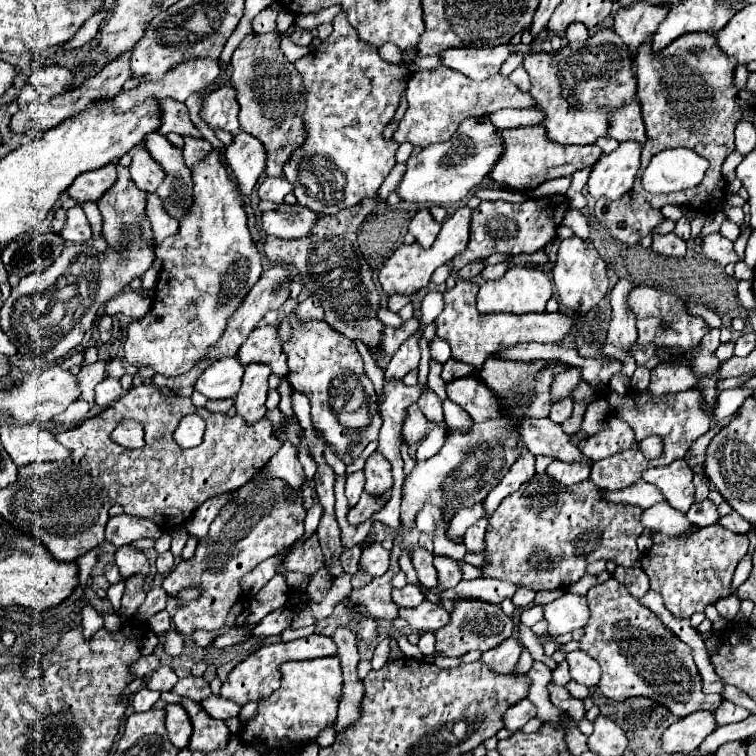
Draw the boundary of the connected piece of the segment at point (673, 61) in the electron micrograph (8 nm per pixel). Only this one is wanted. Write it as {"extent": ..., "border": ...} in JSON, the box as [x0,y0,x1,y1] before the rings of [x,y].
{"extent":[633,33,741,213],"border":[[[691,33],[681,35],[673,43],[669,43],[665,49],[655,55],[651,51],[651,37],[641,43],[637,57],[635,57],[635,73],[637,73],[637,99],[641,101],[643,109],[643,121],[647,127],[647,143],[641,153],[641,169],[643,171],[649,163],[649,159],[663,151],[673,147],[687,147],[695,153],[709,159],[709,169],[705,173],[705,179],[701,185],[695,187],[695,197],[659,197],[643,191],[641,187],[641,173],[635,177],[633,191],[643,195],[653,207],[661,209],[667,203],[673,205],[685,205],[691,209],[701,209],[705,213],[711,213],[715,205],[725,197],[725,183],[721,177],[721,165],[725,157],[735,149],[733,131],[737,121],[741,119],[739,107],[735,109],[735,97],[737,91],[733,87],[733,71],[735,71],[735,59],[729,59],[715,41],[715,35],[707,33]]]}

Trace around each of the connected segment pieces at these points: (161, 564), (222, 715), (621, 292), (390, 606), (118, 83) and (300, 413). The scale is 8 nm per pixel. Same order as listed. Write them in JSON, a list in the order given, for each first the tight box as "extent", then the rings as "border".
[{"extent":[155,551,175,573],"border":[[[165,551],[157,557],[155,561],[155,567],[157,567],[157,573],[169,573],[173,567],[175,567],[175,557],[171,551]]]},{"extent":[201,695,241,721],"border":[[[211,695],[209,699],[203,699],[201,705],[203,705],[203,709],[205,709],[211,717],[223,719],[223,721],[233,719],[233,717],[239,717],[239,713],[241,713],[241,707],[239,707],[237,703],[231,703],[229,699],[223,699],[223,697],[219,697],[219,695]]]},{"extent":[603,279,637,377],"border":[[[619,279],[619,283],[611,291],[611,325],[607,331],[607,339],[603,343],[603,353],[621,361],[621,373],[631,377],[635,373],[635,359],[631,359],[631,347],[637,343],[637,329],[635,329],[635,315],[627,309],[627,293],[635,285],[627,279]]]},{"extent":[351,537,401,619],"border":[[[396,537],[393,551],[391,551],[391,563],[389,563],[389,571],[377,579],[373,579],[369,585],[359,587],[359,589],[351,589],[351,601],[357,607],[363,607],[371,617],[375,619],[395,619],[397,617],[397,603],[391,599],[391,579],[397,575],[399,571],[399,555],[401,555],[401,539]]]},{"extent":[9,51,131,135],"border":[[[127,51],[125,55],[121,55],[119,59],[107,63],[95,77],[87,79],[83,85],[79,85],[75,91],[69,91],[65,95],[59,95],[47,103],[31,103],[27,105],[25,109],[19,109],[13,117],[11,117],[11,123],[9,123],[9,129],[17,135],[21,133],[27,133],[27,129],[41,129],[41,131],[49,131],[53,127],[57,127],[59,123],[67,121],[69,117],[73,115],[79,115],[83,113],[87,107],[95,105],[95,101],[99,101],[101,97],[113,97],[121,91],[123,83],[131,77],[131,69],[129,69],[129,57],[131,57],[131,51]]]},{"extent":[291,391,313,427],"border":[[[291,391],[291,401],[293,401],[293,411],[295,411],[301,427],[313,425],[313,423],[311,423],[311,417],[309,417],[309,399],[307,399],[303,393]]]}]

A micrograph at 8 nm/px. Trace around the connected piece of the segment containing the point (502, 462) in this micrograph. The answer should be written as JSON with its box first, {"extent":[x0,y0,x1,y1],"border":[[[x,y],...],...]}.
{"extent":[401,417,519,533],"border":[[[515,417],[505,419],[505,421],[487,421],[487,423],[475,423],[469,433],[459,437],[449,435],[445,445],[437,455],[433,455],[427,461],[418,461],[413,467],[413,471],[403,479],[403,497],[401,497],[401,529],[405,533],[415,529],[415,517],[423,509],[423,505],[431,503],[437,507],[449,507],[449,509],[463,509],[463,507],[473,507],[475,503],[481,503],[487,493],[503,479],[507,469],[513,465],[513,461],[519,455],[519,435],[515,431]]]}

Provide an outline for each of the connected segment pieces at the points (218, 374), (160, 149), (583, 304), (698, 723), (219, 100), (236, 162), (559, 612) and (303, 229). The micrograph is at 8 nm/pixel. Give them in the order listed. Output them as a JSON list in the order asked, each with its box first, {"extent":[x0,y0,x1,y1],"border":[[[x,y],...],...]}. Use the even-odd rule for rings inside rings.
[{"extent":[193,357,245,399],"border":[[[237,357],[221,359],[213,367],[207,367],[195,381],[193,389],[207,399],[235,397],[241,387],[245,368]]]},{"extent":[143,131,195,221],"border":[[[153,131],[151,135],[147,135],[147,139],[143,141],[143,147],[165,171],[165,179],[157,187],[155,195],[163,201],[163,207],[169,213],[169,217],[173,217],[175,221],[183,219],[183,215],[187,215],[195,199],[193,177],[191,177],[191,169],[185,165],[185,159],[181,153],[183,149],[175,147],[159,131]]]},{"extent":[551,235,609,317],"border":[[[571,235],[569,239],[561,241],[559,257],[555,261],[555,267],[551,269],[551,275],[553,275],[553,283],[555,283],[559,301],[565,307],[569,307],[571,311],[575,311],[579,317],[589,315],[599,305],[599,301],[605,297],[607,285],[609,285],[607,263],[599,257],[599,253],[591,241],[585,241],[577,235]]]},{"extent":[661,711,717,753],"border":[[[695,711],[665,729],[661,735],[661,749],[665,753],[693,753],[699,743],[717,727],[713,713]]]},{"extent":[201,83,239,133],"border":[[[231,83],[211,91],[205,99],[203,99],[203,107],[201,107],[201,117],[213,127],[213,129],[227,129],[231,133],[239,131],[239,103],[235,97],[235,87],[231,87]]]},{"extent":[225,131,265,197],"border":[[[239,131],[233,137],[233,143],[225,149],[225,159],[231,171],[235,173],[235,179],[239,179],[241,193],[249,197],[253,185],[265,169],[263,145],[253,135]]]},{"extent":[543,591,589,637],"border":[[[567,591],[559,599],[543,607],[543,619],[547,621],[547,631],[551,637],[571,633],[573,629],[579,629],[587,623],[589,619],[587,601],[585,597]]]},{"extent":[261,203,323,241],"border":[[[281,203],[277,209],[263,211],[261,215],[261,231],[285,241],[303,239],[309,231],[319,223],[323,215],[311,211],[309,207],[301,207],[299,203]]]}]

